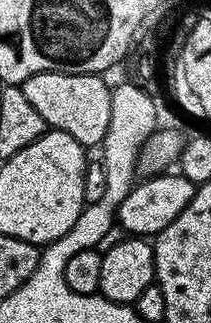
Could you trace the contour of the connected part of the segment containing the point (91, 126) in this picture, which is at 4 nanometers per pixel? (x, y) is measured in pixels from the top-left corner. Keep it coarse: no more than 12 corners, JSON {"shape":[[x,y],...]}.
{"shape":[[40,73],[23,95],[58,129],[100,146],[111,85],[95,73]]}

